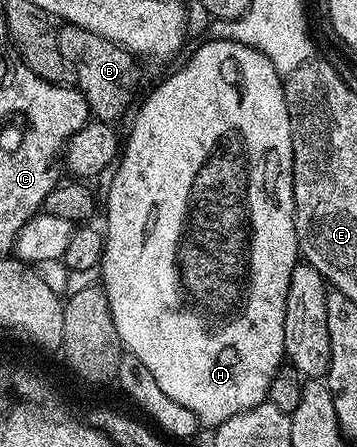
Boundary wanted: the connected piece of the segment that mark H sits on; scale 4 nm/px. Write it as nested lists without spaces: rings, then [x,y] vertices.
[[[208,38],[208,43],[203,43],[191,56],[187,59],[187,64],[180,71],[172,73],[168,79],[163,79],[151,92],[147,95],[147,100],[139,107],[139,112],[135,115],[135,124],[131,127],[131,136],[126,136],[125,142],[121,147],[121,154],[117,160],[117,166],[114,168],[115,176],[111,179],[111,184],[107,187],[107,227],[105,226],[105,238],[103,241],[103,258],[101,260],[101,272],[103,271],[103,280],[101,286],[107,300],[109,301],[109,309],[113,313],[113,325],[119,334],[120,344],[133,357],[137,357],[137,361],[141,361],[141,365],[145,365],[145,369],[149,369],[149,373],[153,373],[153,377],[157,381],[157,385],[161,385],[161,393],[165,393],[169,397],[173,397],[173,401],[177,401],[177,405],[185,405],[185,409],[189,409],[199,418],[200,424],[209,425],[208,428],[214,429],[220,423],[225,422],[229,417],[233,417],[242,411],[253,409],[257,404],[264,402],[269,389],[269,381],[273,381],[273,377],[277,373],[277,369],[284,366],[285,356],[285,301],[289,293],[289,277],[293,273],[295,264],[300,262],[299,238],[297,237],[297,229],[295,228],[295,186],[293,185],[293,137],[291,136],[291,126],[289,125],[289,109],[285,101],[285,93],[283,92],[284,80],[281,78],[280,68],[273,65],[273,61],[269,61],[269,57],[265,57],[265,53],[261,53],[257,49],[253,49],[249,45],[241,45],[232,39]]]

